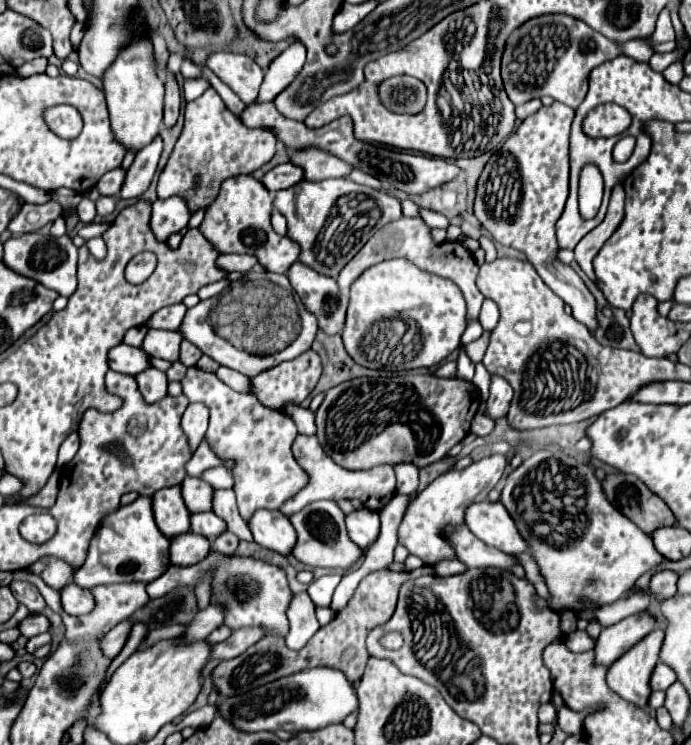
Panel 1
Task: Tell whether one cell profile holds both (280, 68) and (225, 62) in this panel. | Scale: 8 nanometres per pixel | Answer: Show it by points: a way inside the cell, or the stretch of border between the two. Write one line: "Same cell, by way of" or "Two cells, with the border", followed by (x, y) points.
Two cells, with the border (256, 102), (260, 91), (260, 86), (262, 85), (264, 79), (264, 72)

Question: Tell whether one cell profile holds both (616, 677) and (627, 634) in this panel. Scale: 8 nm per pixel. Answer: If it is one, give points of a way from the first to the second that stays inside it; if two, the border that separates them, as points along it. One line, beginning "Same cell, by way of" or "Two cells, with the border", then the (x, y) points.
Two cells, with the border (606, 670), (609, 670), (609, 667), (615, 661), (618, 661), (629, 649), (632, 649), (632, 646), (637, 645), (647, 635)

